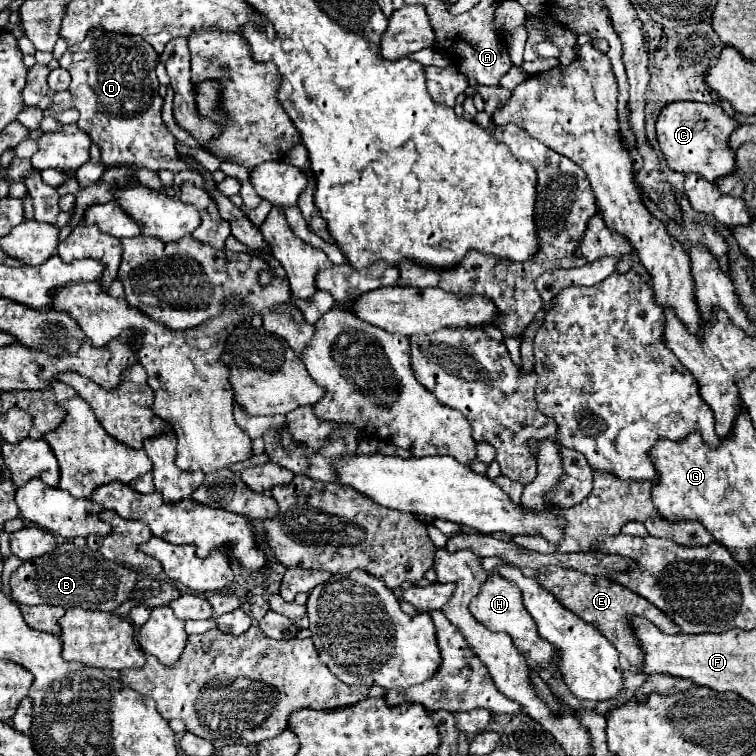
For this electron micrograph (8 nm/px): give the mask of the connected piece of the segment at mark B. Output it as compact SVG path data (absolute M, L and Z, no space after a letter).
M60 542L48 556L22 562L10 576L12 598L20 604L38 606L54 604L62 608L80 606L84 610L114 610L128 600L128 592L134 588L138 572L122 564L110 562L90 548L78 548L74 542Z

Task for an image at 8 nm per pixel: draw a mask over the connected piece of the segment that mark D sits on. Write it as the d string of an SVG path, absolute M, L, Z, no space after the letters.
M88 32L84 42L74 44L60 58L60 66L70 72L70 94L74 108L80 112L78 128L90 134L92 142L102 152L102 162L130 164L148 170L192 170L186 162L176 158L174 136L162 122L162 104L158 96L156 68L158 54L140 36L124 36L116 32Z

